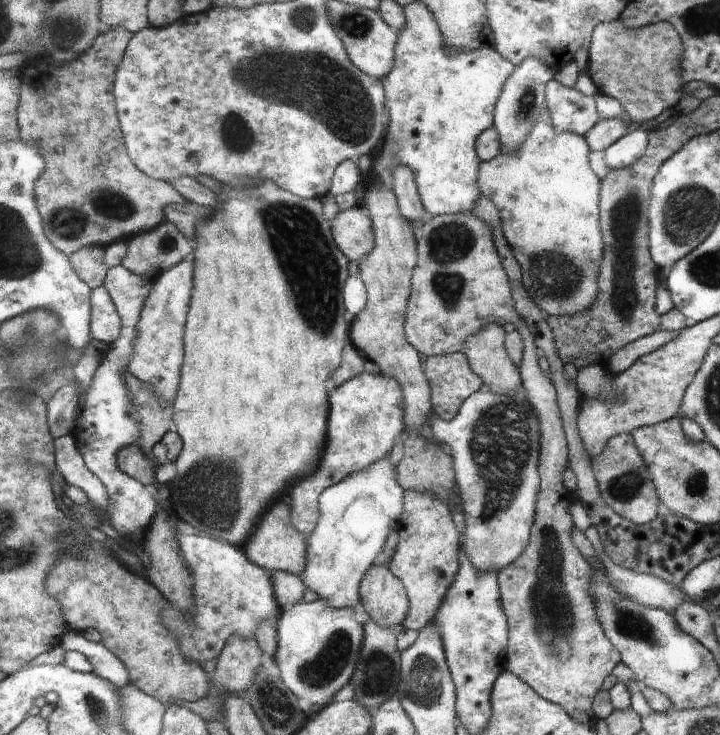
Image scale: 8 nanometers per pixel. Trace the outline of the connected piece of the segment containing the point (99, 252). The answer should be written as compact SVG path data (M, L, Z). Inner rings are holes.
M92 245L73 254L71 261L80 278L83 278L93 289L97 289L105 285L110 272L106 258L107 247Z

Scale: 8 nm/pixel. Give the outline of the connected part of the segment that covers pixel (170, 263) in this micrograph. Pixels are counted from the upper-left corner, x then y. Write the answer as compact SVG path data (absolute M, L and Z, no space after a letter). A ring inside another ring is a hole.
M168 220L130 239L130 246L131 252L122 264L136 274L153 275L155 279L184 262L196 249L195 242Z

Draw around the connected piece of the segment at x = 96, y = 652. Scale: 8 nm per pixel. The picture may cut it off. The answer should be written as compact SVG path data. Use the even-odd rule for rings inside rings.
M83 634L63 636L62 647L66 651L80 651L95 664L95 672L111 680L114 686L127 687L132 684L130 669L126 663L115 655L103 642L92 642Z

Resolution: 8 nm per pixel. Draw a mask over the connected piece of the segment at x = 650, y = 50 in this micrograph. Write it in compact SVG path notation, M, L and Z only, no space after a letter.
M666 21L646 24L640 30L634 30L624 22L604 22L600 30L590 37L588 50L587 73L591 76L600 93L616 98L627 110L632 121L642 122L656 118L664 110L678 104L681 96L681 86L684 84L680 78L681 54L683 44L676 29Z

